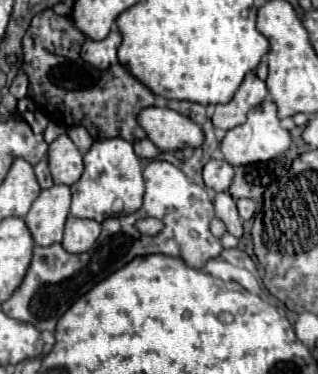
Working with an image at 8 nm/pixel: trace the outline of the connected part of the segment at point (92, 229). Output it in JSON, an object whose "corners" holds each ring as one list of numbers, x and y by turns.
{"corners":[[70,216,66,220,62,246,70,254,82,254,94,246,98,236,100,236,100,224,96,220,82,220]]}

